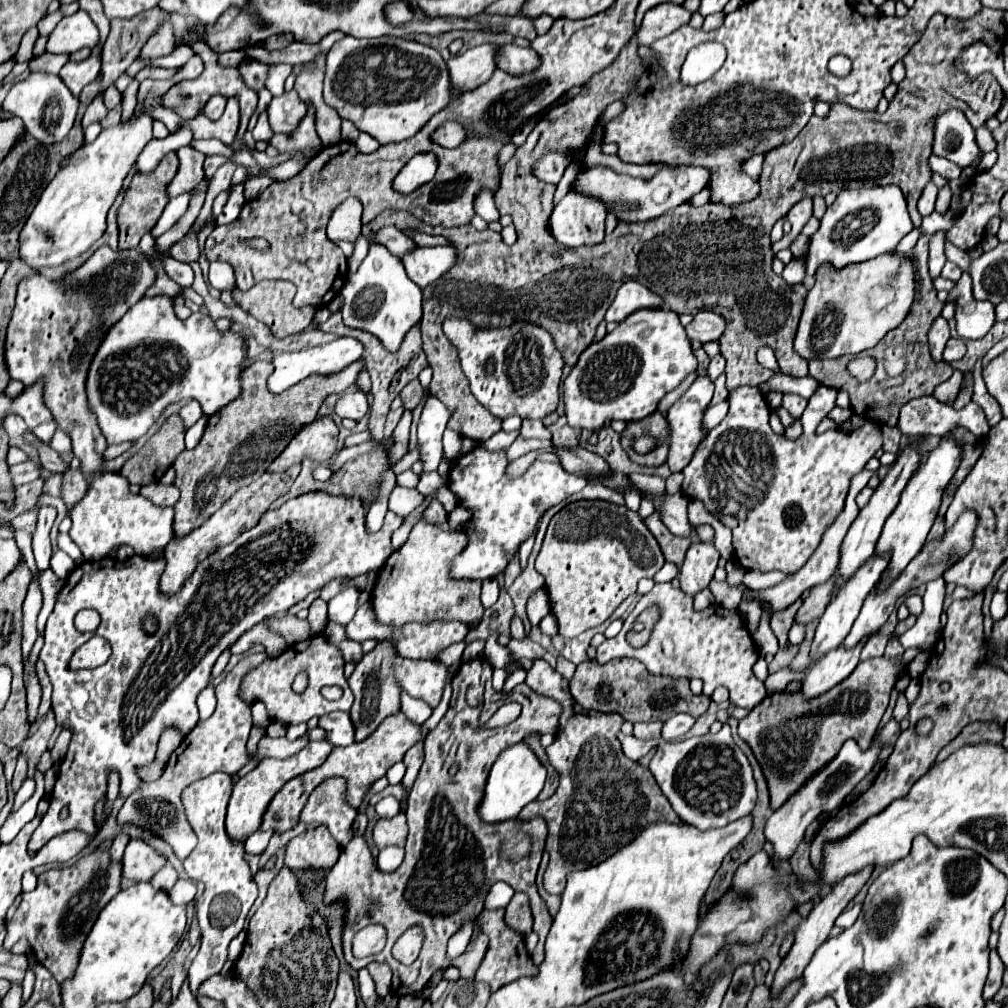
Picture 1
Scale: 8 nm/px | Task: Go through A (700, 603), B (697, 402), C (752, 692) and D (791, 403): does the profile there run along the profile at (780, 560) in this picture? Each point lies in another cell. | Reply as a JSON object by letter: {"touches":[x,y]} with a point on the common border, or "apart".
{"A":"apart","B":{"touches":[694,452]},"C":"apart","D":{"touches":[804,410]}}

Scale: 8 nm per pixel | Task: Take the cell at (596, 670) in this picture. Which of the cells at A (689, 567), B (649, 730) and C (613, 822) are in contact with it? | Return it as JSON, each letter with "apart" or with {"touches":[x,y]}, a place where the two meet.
{"A":"apart","B":{"touches":[649,721]},"C":{"touches":[611,712]}}

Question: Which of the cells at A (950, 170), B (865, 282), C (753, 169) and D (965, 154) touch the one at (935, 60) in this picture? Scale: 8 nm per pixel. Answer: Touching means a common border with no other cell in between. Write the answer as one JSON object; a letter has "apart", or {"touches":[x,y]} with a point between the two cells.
{"A":{"touches":[929,166]},"B":{"touches":[793,347]},"C":{"touches":[762,168]},"D":{"touches":[944,112]}}

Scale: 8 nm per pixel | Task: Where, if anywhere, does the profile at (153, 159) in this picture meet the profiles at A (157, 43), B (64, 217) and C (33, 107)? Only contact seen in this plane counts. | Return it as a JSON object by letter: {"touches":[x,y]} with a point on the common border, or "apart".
{"A":"apart","B":{"touches":[141,151]},"C":"apart"}

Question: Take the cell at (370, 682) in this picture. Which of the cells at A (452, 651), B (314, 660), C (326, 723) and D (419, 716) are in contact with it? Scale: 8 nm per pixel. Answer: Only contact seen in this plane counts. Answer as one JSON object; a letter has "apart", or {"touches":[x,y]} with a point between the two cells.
{"A":{"touches":[440,662]},"B":{"touches":[353,695]},"C":{"touches":[352,725]},"D":{"touches":[409,696]}}

